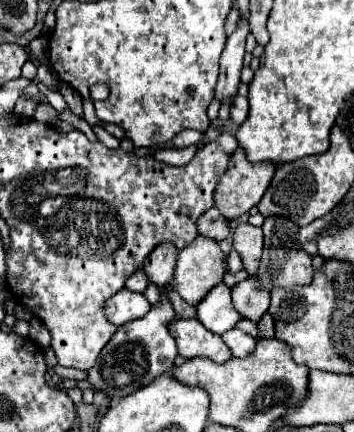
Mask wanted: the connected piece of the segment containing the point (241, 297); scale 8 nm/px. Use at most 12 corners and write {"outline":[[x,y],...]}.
{"outline":[[256,277],[232,289],[234,307],[252,321],[270,307]]}

